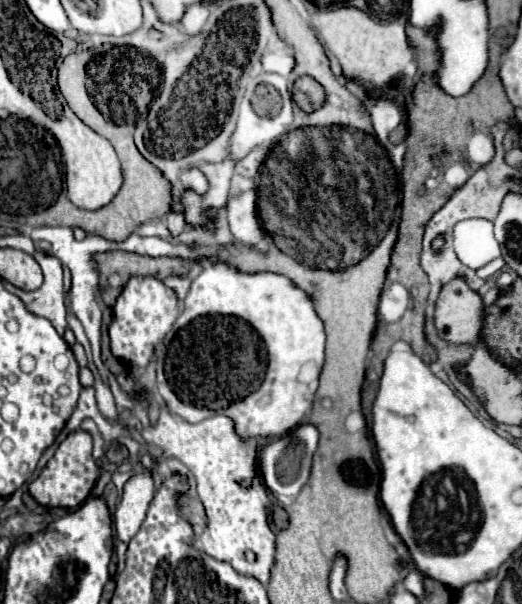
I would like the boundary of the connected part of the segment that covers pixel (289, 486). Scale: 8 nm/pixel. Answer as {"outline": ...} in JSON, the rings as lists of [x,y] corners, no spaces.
{"outline":[[[310,424],[294,428],[290,434],[268,442],[262,448],[260,454],[260,470],[266,486],[272,490],[276,496],[294,496],[298,488],[302,488],[310,476],[310,466],[312,466],[312,454],[316,452],[318,446],[318,430]]]}

